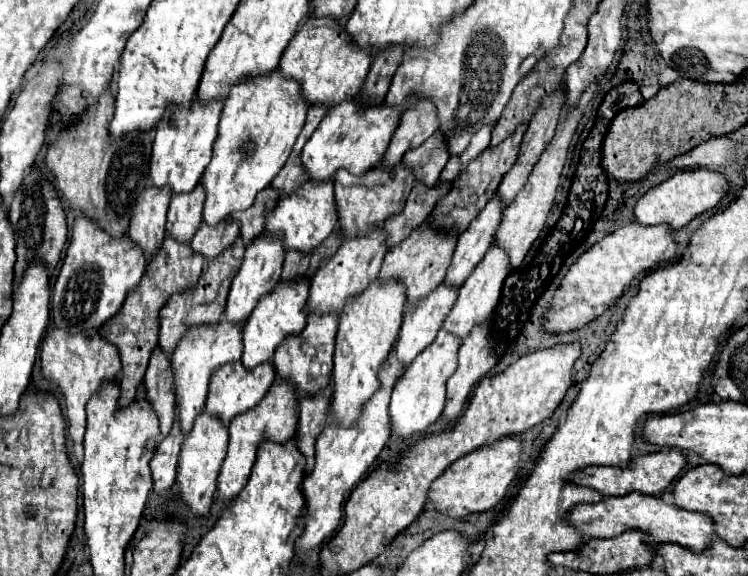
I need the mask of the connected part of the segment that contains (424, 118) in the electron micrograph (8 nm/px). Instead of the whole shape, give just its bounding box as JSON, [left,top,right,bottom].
[380,101,436,167]

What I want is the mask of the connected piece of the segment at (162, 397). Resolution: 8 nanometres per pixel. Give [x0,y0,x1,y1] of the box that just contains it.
[144,347,174,437]

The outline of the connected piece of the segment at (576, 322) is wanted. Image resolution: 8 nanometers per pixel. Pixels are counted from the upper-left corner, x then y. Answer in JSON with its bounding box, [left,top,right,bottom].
[544,223,678,333]

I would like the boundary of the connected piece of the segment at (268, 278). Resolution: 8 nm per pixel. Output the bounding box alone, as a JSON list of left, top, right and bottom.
[224,233,284,325]

